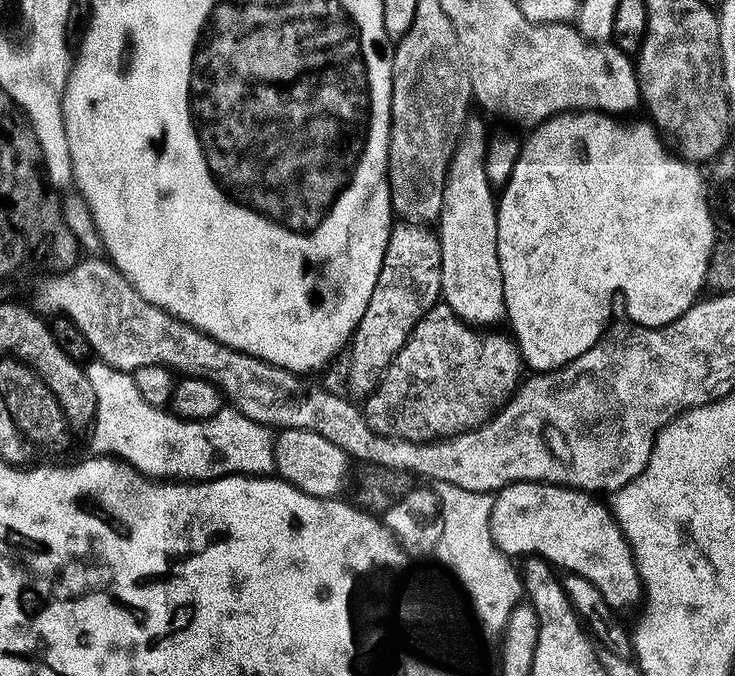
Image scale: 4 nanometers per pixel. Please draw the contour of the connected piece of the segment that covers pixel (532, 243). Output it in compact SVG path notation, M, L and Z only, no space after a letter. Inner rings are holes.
M577 110L575 112L562 112L544 121L542 124L537 124L535 128L527 133L526 138L523 137L520 145L520 153L518 154L516 165L514 166L513 174L506 186L503 187L502 193L499 195L496 206L496 217L498 218L498 262L502 266L502 286L504 287L504 310L506 313L507 323L512 323L510 329L511 335L514 337L517 344L520 346L521 355L524 357L524 363L533 373L553 372L556 368L564 368L571 360L576 360L582 354L586 354L586 350L590 350L600 341L606 329L609 327L612 316L612 303L616 300L616 295L624 296L624 308L628 311L627 319L634 324L641 324L647 328L663 328L665 324L673 324L687 308L692 307L697 303L698 297L705 291L706 285L706 270L710 262L710 254L712 248L718 239L716 233L716 224L712 221L714 217L714 208L710 203L710 188L704 185L704 176L699 172L697 165L693 161L685 160L683 156L677 154L665 141L662 139L661 133L657 131L651 123L645 124L623 124L623 119L617 118L615 115L607 112L589 112L587 110Z

